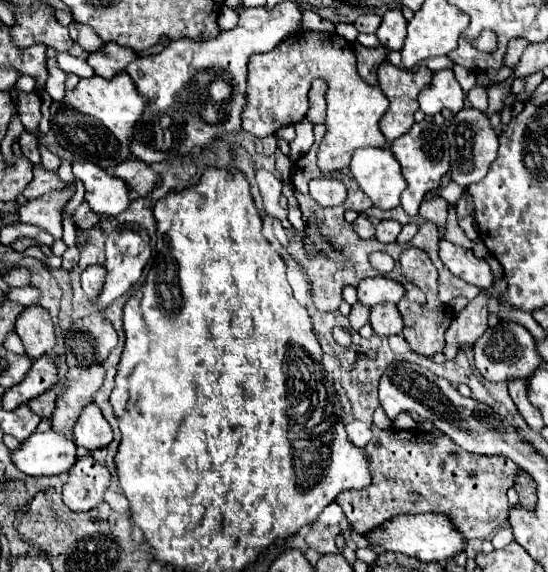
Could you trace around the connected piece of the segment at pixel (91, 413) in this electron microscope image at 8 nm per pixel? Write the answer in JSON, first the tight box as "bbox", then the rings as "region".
{"bbox":[74,404,112,450],"region":[[[88,404],[80,412],[74,424],[74,442],[88,450],[104,448],[112,442],[112,428],[96,404]]]}

